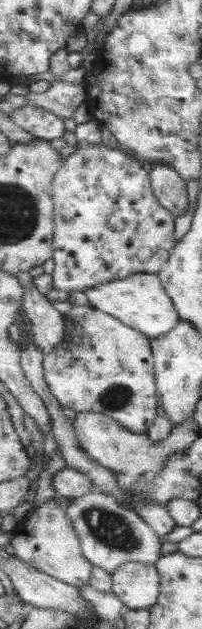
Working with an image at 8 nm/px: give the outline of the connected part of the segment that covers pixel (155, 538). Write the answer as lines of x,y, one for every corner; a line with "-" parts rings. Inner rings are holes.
91,491
82,497
72,498
66,509
83,546
83,555
94,567
113,574
126,562
154,565
159,562
163,544
159,533
141,515
123,506
111,494

